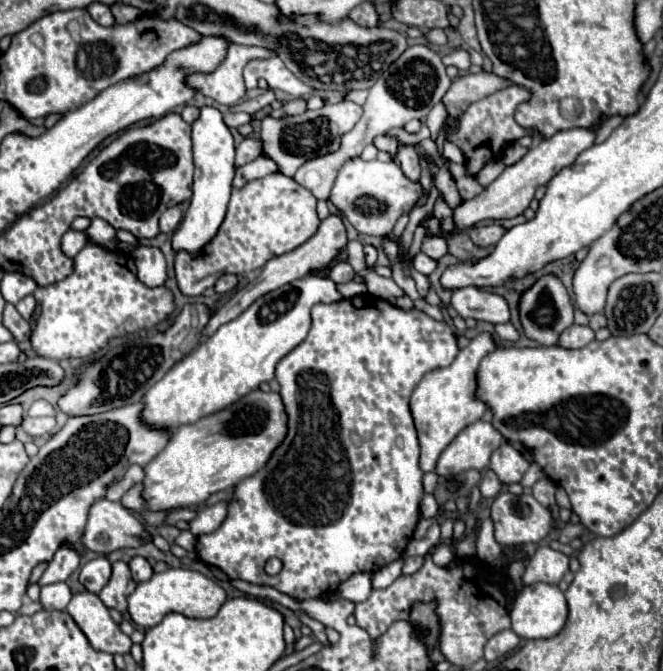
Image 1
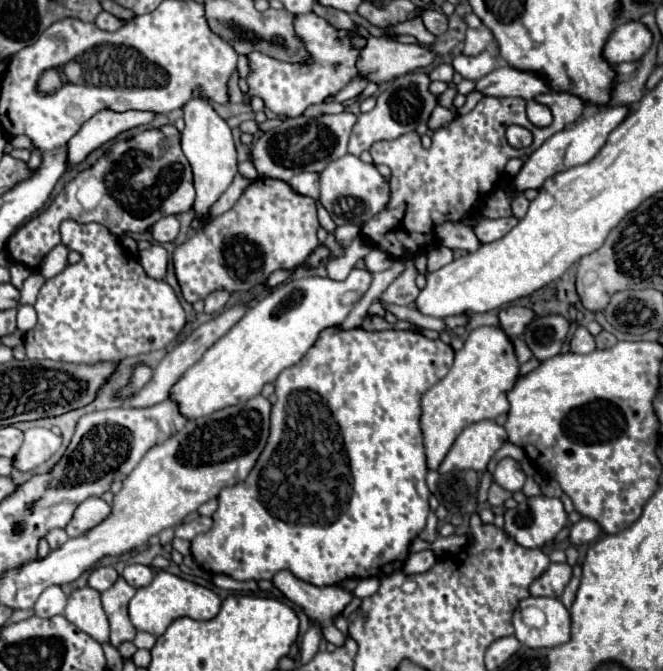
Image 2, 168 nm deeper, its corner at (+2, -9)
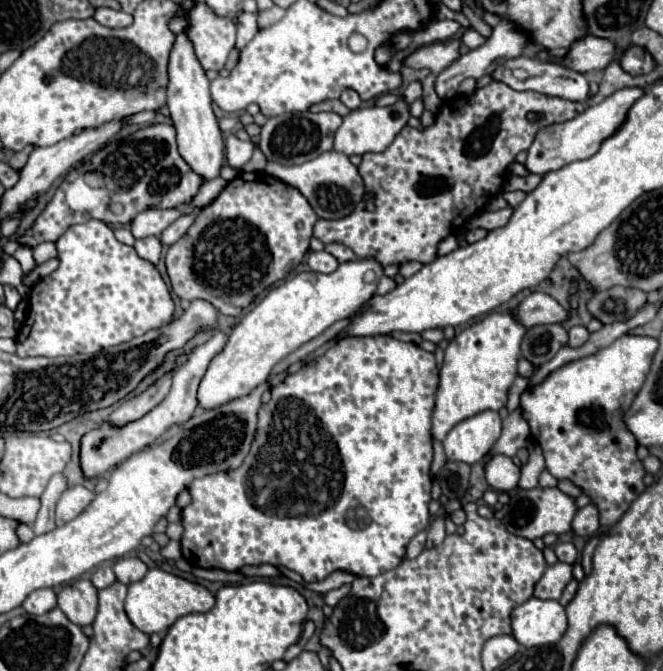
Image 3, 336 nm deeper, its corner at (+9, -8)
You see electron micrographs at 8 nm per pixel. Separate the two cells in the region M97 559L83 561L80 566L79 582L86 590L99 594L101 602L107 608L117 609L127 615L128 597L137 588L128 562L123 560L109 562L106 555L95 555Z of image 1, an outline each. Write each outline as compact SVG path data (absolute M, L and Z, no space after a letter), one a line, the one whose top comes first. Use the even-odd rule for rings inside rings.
M95 555L97 559L83 561L80 566L79 582L83 584L86 590L99 594L101 589L107 585L112 574L112 564L106 555Z
M114 561L111 579L101 589L99 598L107 608L117 609L119 613L127 615L128 597L135 591L137 584L131 576L128 562Z

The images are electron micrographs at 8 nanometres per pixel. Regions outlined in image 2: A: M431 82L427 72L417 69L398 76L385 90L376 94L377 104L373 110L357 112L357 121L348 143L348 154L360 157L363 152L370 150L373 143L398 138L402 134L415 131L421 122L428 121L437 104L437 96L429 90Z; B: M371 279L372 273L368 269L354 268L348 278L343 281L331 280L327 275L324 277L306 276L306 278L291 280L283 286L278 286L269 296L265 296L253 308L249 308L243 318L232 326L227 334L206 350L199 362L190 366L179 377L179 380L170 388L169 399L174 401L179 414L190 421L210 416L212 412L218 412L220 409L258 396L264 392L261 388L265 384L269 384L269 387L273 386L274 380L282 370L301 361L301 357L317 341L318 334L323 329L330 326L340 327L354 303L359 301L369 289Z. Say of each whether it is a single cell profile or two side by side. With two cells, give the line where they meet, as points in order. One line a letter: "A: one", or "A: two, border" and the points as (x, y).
A: one
B: one

